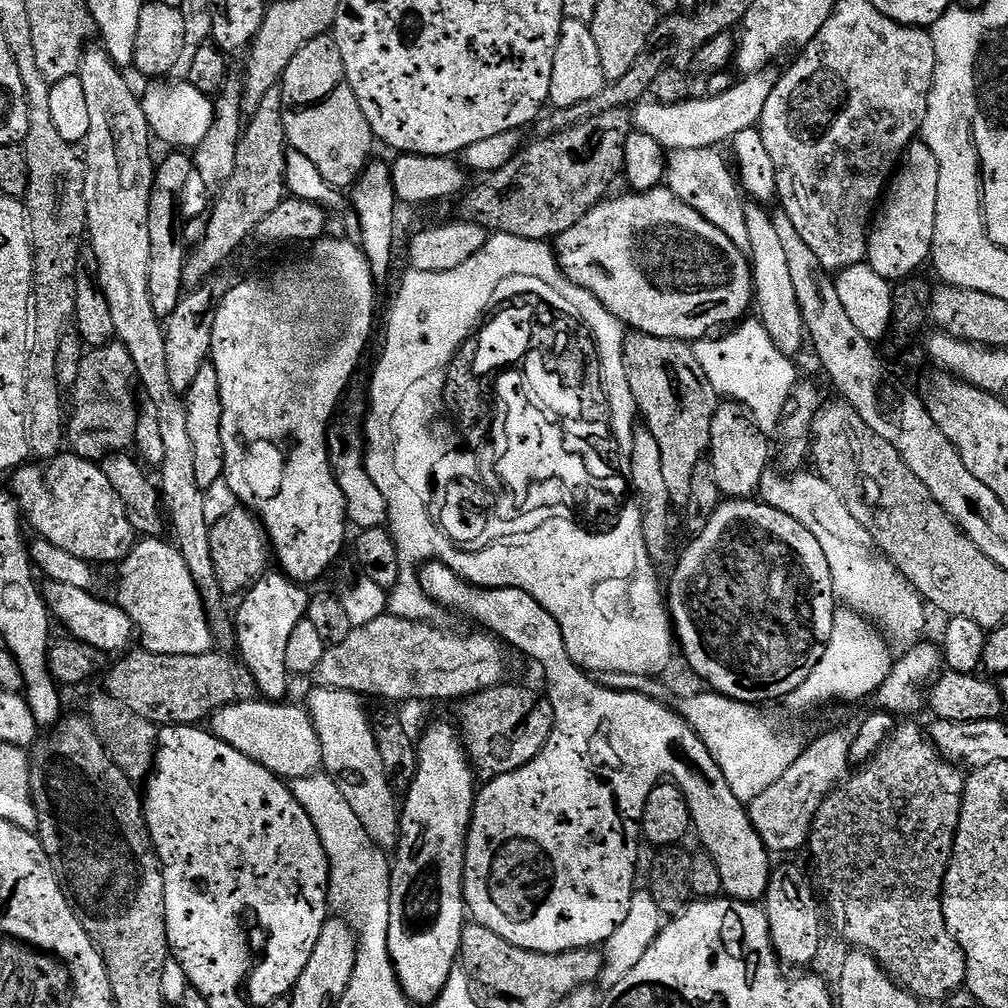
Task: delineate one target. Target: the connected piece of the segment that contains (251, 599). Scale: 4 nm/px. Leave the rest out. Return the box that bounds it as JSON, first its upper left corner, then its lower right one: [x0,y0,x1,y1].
[235,570,308,701]

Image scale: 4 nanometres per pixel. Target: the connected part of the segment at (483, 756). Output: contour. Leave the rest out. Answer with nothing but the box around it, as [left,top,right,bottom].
[458,682,556,781]

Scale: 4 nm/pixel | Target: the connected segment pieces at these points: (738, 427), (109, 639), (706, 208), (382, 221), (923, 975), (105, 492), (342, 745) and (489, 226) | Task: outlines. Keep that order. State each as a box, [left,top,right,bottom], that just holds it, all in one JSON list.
[[709,400,771,499],[44,581,135,654],[666,148,750,250],[350,158,398,286],[807,722,966,1002],[10,454,138,566],[306,691,401,850],[459,108,632,241]]

